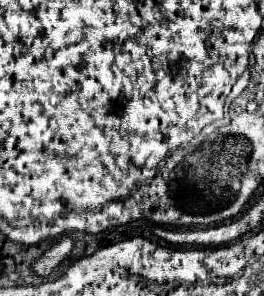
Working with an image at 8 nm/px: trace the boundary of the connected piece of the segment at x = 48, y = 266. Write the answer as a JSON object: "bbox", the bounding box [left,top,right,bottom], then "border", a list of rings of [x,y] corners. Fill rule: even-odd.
{"bbox":[33,236,75,278],"border":[[[63,236],[57,244],[47,248],[45,254],[33,264],[33,272],[43,278],[49,276],[57,266],[61,266],[71,256],[73,248],[75,248],[75,240],[71,236]]]}

